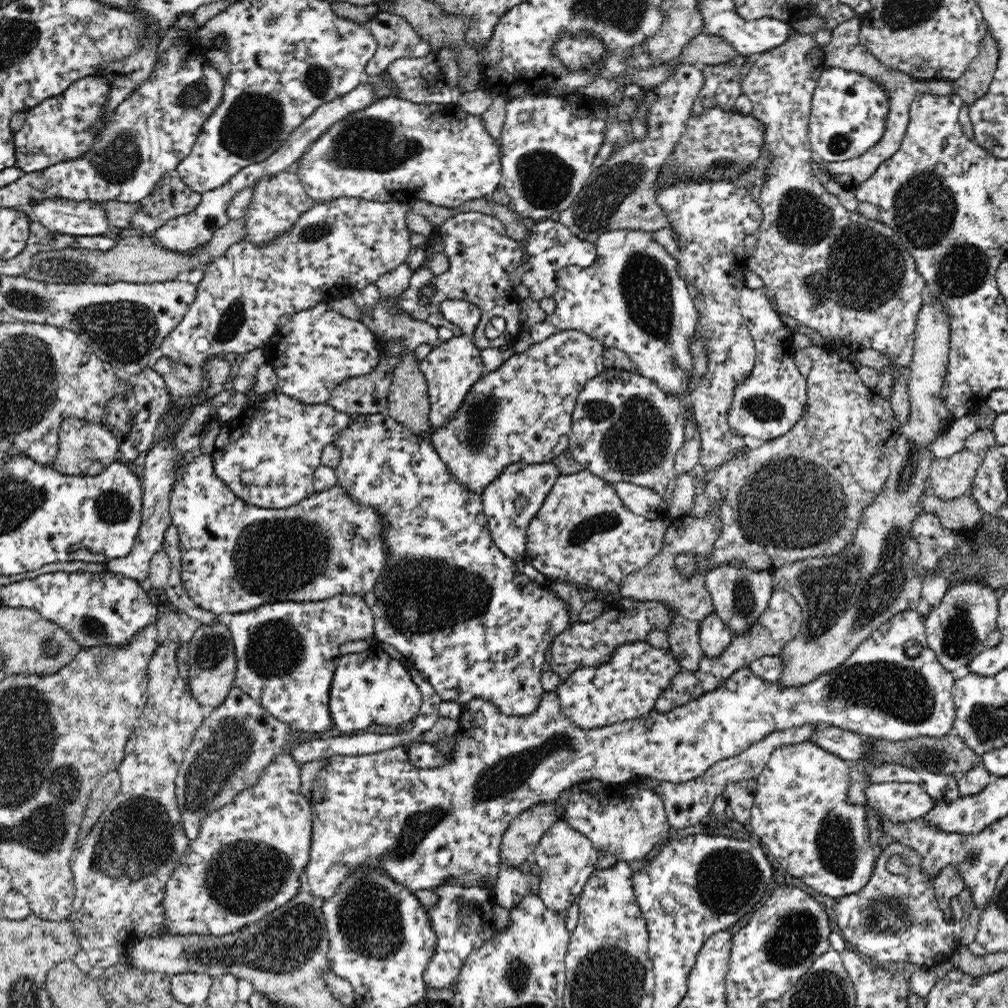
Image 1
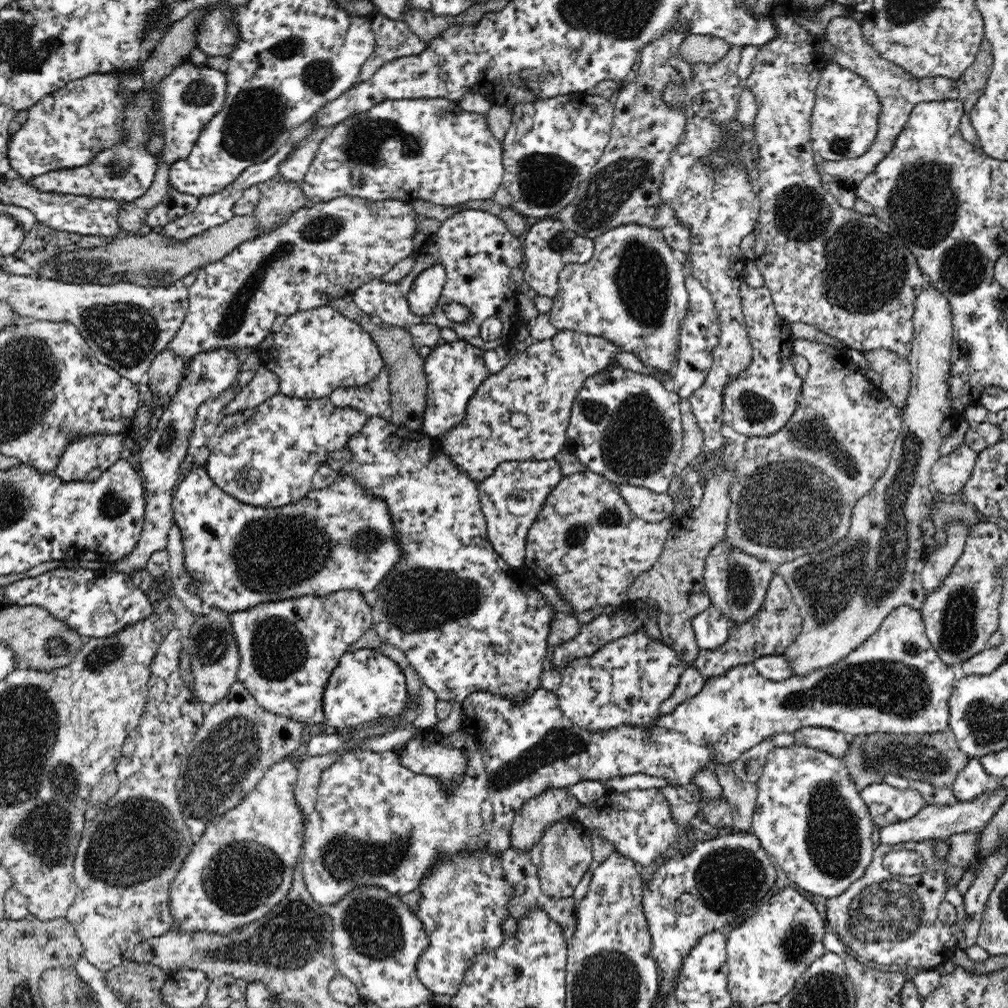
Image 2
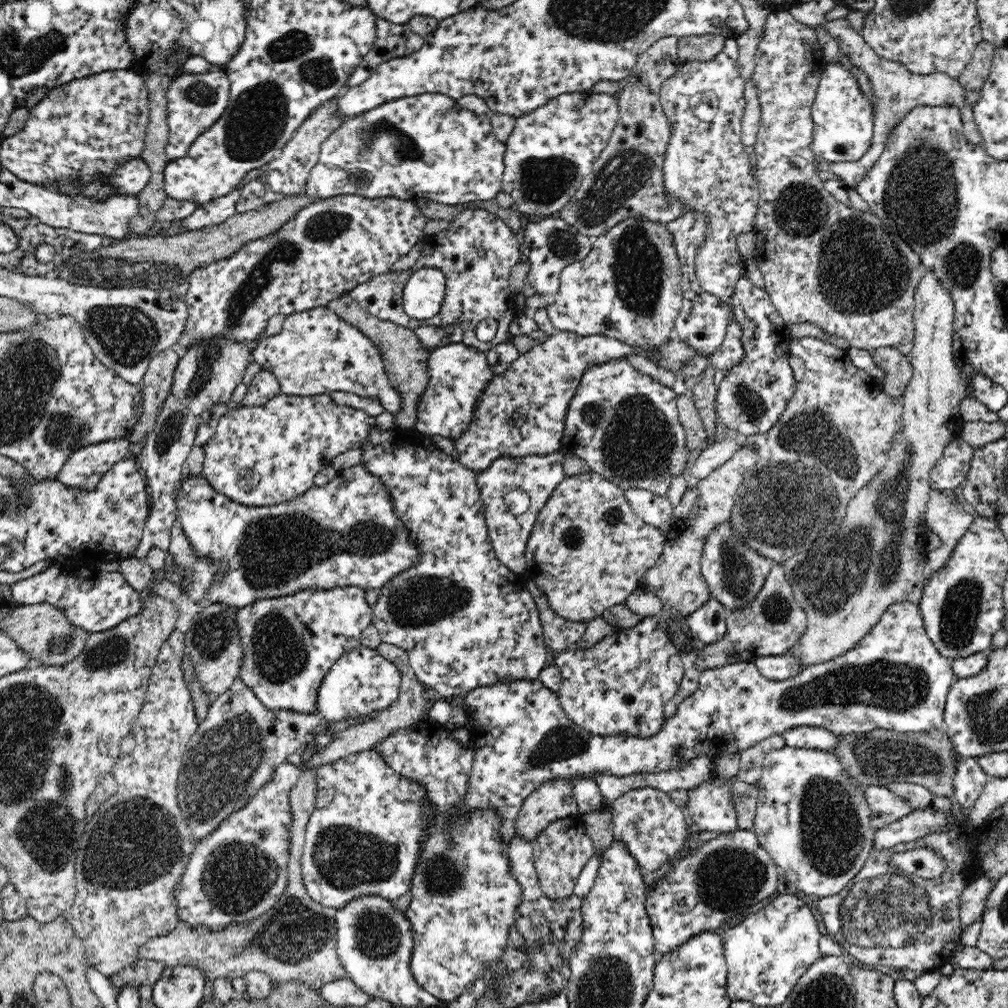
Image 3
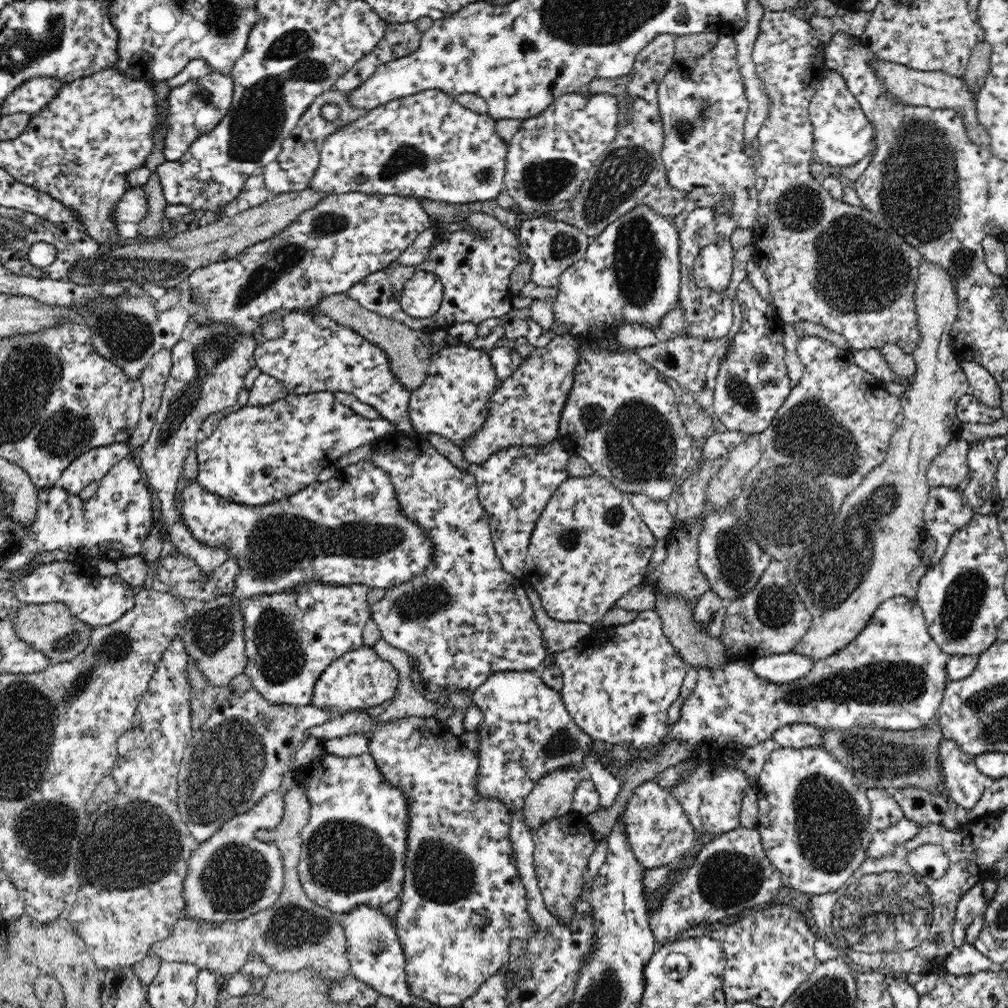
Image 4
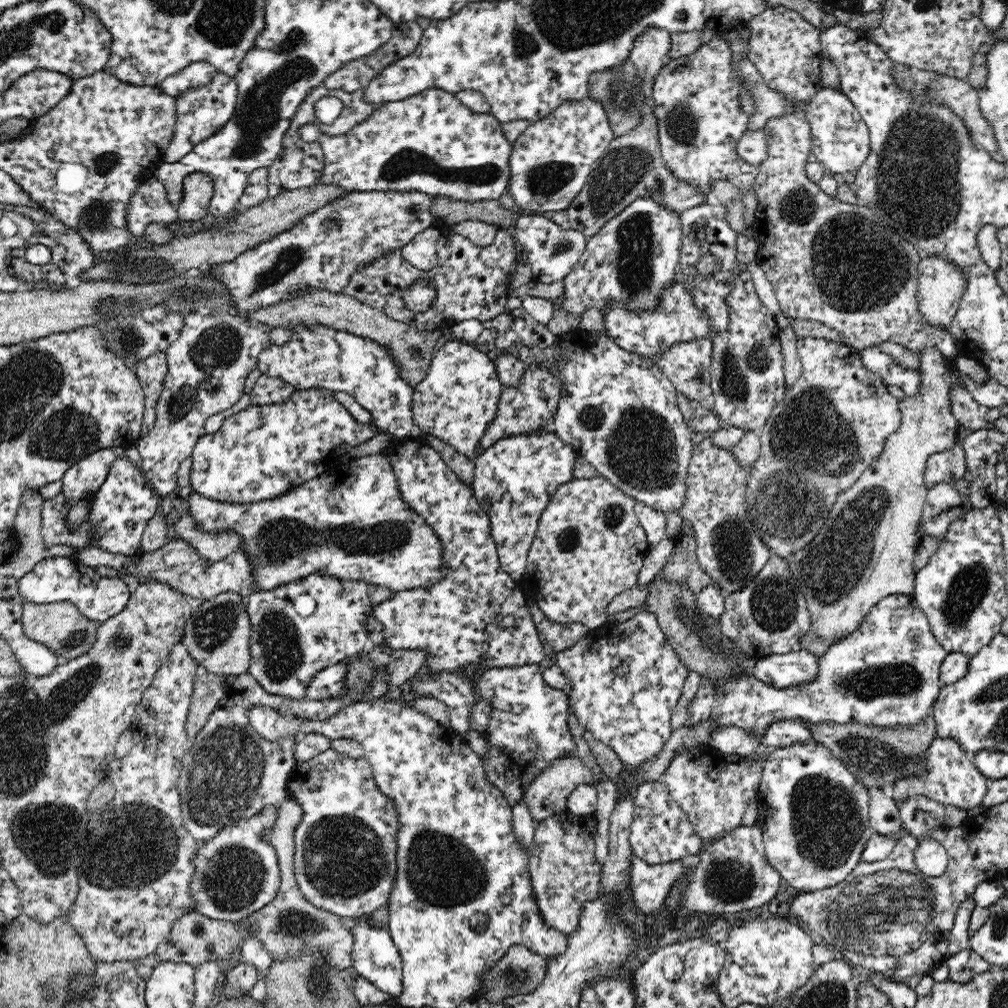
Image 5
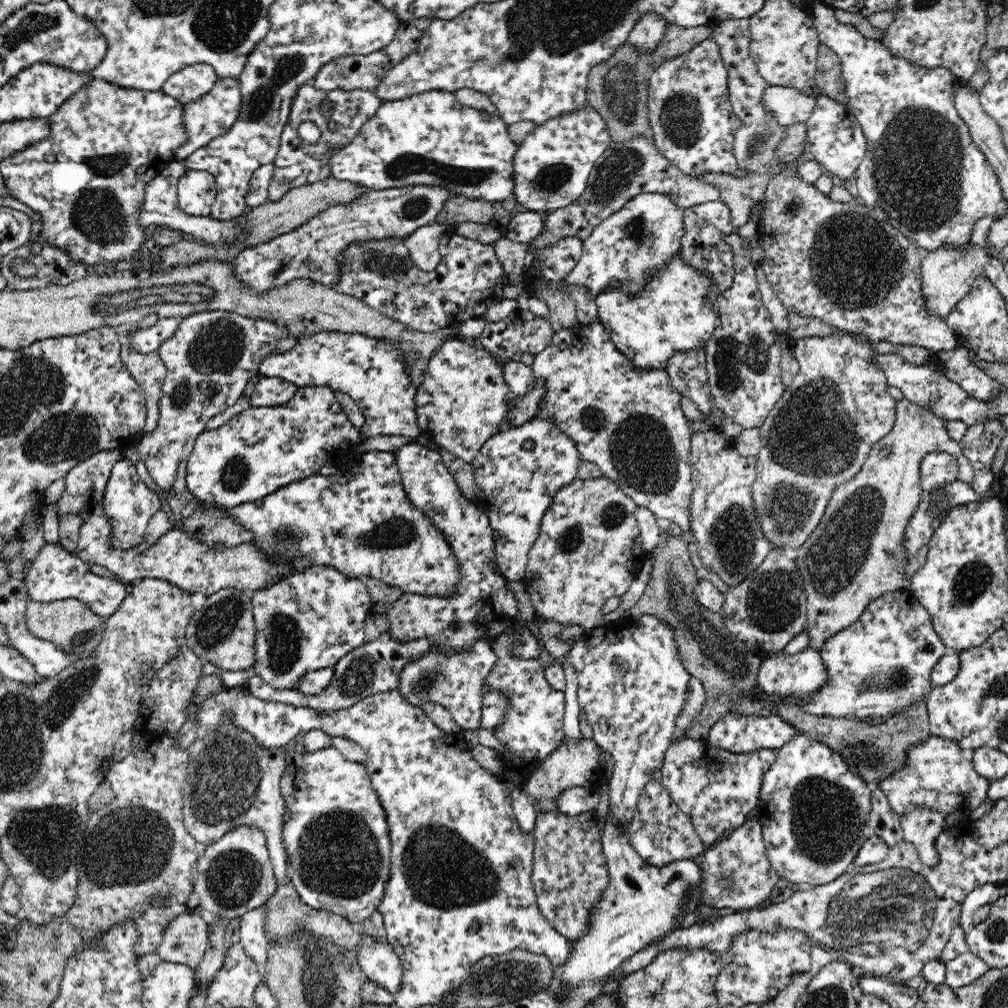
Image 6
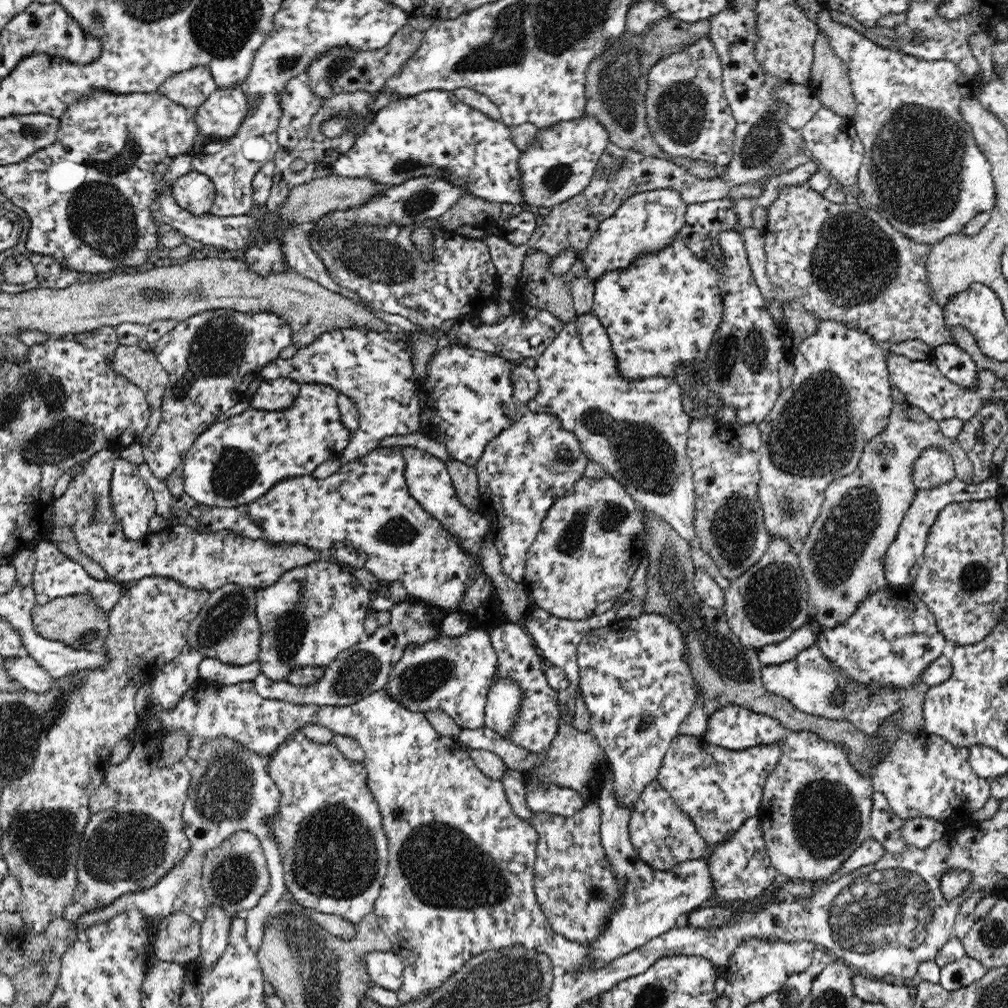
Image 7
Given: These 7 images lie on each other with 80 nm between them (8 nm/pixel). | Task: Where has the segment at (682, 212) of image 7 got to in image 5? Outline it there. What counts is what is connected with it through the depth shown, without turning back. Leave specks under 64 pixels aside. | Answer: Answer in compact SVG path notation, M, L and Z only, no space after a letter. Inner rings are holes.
M648 197L638 198L606 224L602 224L602 228L588 238L584 255L574 265L572 272L563 278L566 291L564 309L572 313L576 320L579 320L579 316L589 307L604 311L608 302L623 302L632 311L656 309L662 288L676 276L682 240L680 214Z

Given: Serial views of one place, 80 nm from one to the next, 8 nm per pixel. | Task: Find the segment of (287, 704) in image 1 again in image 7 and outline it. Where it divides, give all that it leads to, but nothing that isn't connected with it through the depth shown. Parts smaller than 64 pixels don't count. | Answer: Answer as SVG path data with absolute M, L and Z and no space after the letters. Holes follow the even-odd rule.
M322 558L318 561L304 564L304 566L292 568L292 570L289 570L288 572L284 572L284 574L282 574L282 576L276 580L276 584L258 589L256 595L256 614L259 617L259 623L261 626L259 662L262 674L268 676L268 678L272 680L287 681L288 674L295 667L328 667L331 662L338 657L340 652L346 648L350 648L352 644L356 644L356 642L365 637L364 620L368 614L368 610L370 609L369 593L370 592L368 592L368 589L364 588L362 583L356 578L356 576L352 575L352 573L348 573L348 571L344 570L344 568L342 568L342 566L338 563L334 563L330 560Z

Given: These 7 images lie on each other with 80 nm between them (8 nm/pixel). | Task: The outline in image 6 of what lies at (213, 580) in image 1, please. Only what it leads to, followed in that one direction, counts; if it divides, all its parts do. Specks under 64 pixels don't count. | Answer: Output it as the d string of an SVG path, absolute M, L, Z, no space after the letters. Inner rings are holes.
M370 451L367 453L358 453L352 461L345 465L338 466L334 474L328 476L320 476L318 474L308 476L302 480L296 480L278 488L276 492L264 496L262 500L255 500L239 504L234 508L229 508L229 514L233 516L240 524L244 525L253 534L253 542L258 548L263 550L263 553L269 558L281 558L285 562L293 562L289 574L314 564L321 564L322 566L332 566L339 570L342 574L358 579L373 579L377 578L379 581L385 582L390 586L398 586L405 593L420 594L424 596L438 596L451 597L457 589L457 582L460 580L460 563L454 553L452 547L448 544L448 539L445 538L443 532L432 522L429 516L426 516L417 506L411 503L406 491L403 487L403 478L401 477L396 461L396 451Z

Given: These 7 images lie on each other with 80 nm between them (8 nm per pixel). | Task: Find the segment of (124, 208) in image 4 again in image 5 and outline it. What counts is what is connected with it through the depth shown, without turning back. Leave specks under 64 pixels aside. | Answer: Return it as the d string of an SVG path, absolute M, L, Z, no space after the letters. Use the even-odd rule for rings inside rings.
M155 176L146 179L130 204L127 227L131 228L131 233L143 238L145 228L152 224L176 228L184 223L188 224L189 228L193 224L180 219L178 205L168 199L164 184Z

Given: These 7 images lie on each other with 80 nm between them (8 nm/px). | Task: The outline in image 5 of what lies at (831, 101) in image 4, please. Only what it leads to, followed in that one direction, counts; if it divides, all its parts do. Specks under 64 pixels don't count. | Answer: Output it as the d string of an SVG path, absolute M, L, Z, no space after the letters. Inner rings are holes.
M822 87L814 98L808 101L806 115L812 143L810 152L814 153L820 164L824 164L829 174L840 174L852 178L870 152L870 135L866 123L862 121L860 113L856 111L856 107L842 90L836 91L836 89Z

